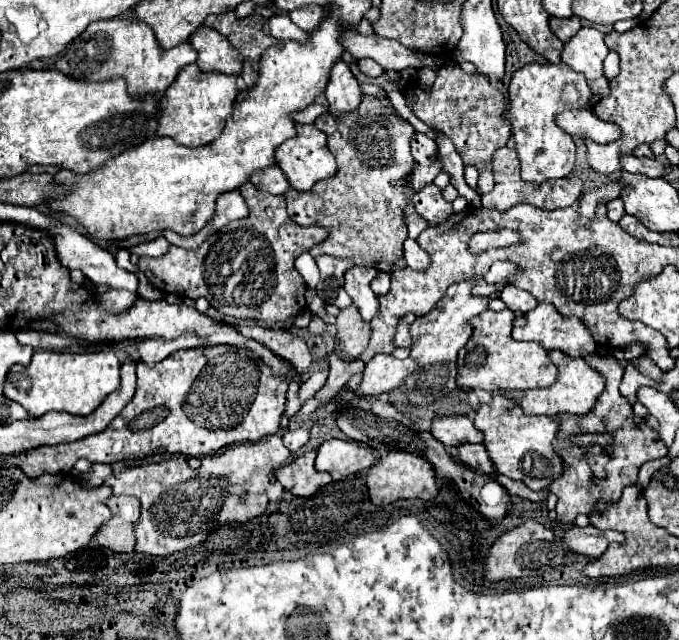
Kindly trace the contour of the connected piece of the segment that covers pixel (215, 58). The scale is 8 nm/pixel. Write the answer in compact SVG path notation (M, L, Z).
M199 27L191 37L189 43L199 53L197 67L205 73L225 73L225 75L241 75L245 57L217 31L207 27Z

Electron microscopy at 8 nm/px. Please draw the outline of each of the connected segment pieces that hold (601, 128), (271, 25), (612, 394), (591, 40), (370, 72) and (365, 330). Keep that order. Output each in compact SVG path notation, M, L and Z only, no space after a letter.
M567 109L561 111L555 117L557 125L569 133L569 135L577 135L577 137L589 137L601 145L619 139L621 129L617 125L611 123L603 123L599 119L595 119L595 115L589 109Z
M277 13L273 15L265 25L263 25L263 33L275 37L275 39L295 39L297 43L305 43L307 41L307 33L303 29L299 29L291 19L289 15L285 13Z
M591 353L585 357L587 365L595 367L595 371L599 371L605 379L605 395L607 401L619 401L619 383L623 377L623 367L617 363L617 359L613 357L603 357L597 353Z
M583 27L575 37L571 37L561 53L561 61L571 69L583 73L591 91L599 97L609 95L609 81L603 77L603 59L609 49L603 41L603 33L593 27Z
M359 59L357 65L359 65L361 73L367 77L379 77L383 73L383 67L379 63L375 63L373 59Z
M351 305L347 309L341 309L335 327L337 327L335 339L339 339L343 359L355 361L369 343L371 337L369 323L363 323L363 319L359 319L359 311L355 311L355 305Z

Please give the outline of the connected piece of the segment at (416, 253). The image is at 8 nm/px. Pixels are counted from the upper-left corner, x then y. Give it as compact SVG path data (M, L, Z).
M407 239L405 241L405 253L403 253L403 259L407 263L407 267L415 269L415 271L423 271L429 267L429 255L417 245L417 241L413 239Z

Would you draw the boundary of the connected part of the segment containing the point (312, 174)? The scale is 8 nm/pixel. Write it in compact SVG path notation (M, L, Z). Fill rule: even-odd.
M297 125L295 129L297 129L297 135L277 147L275 163L283 169L285 177L295 189L309 191L317 181L333 177L337 171L337 165L335 165L335 157L327 149L327 135L323 131L319 131L315 125Z

